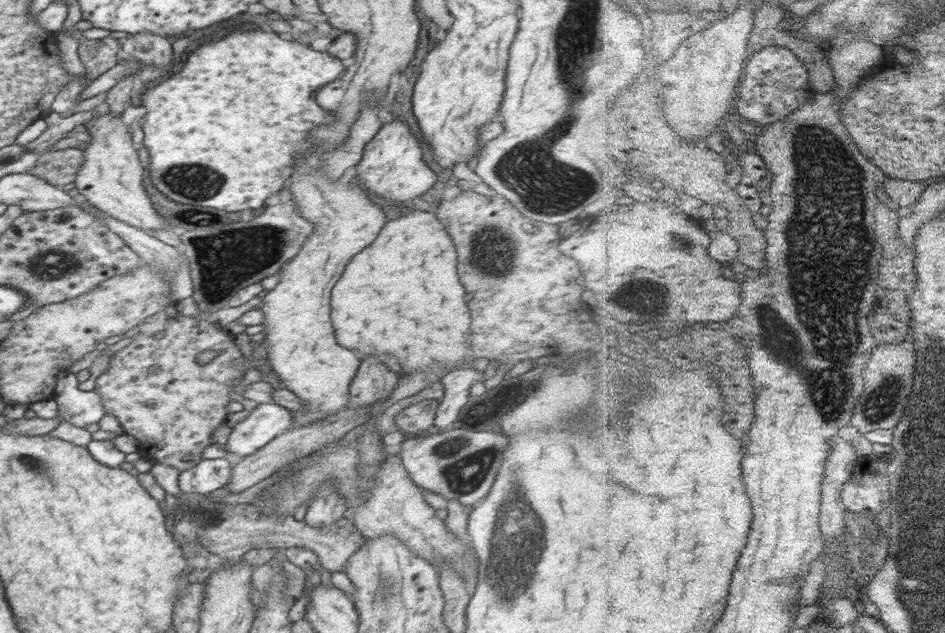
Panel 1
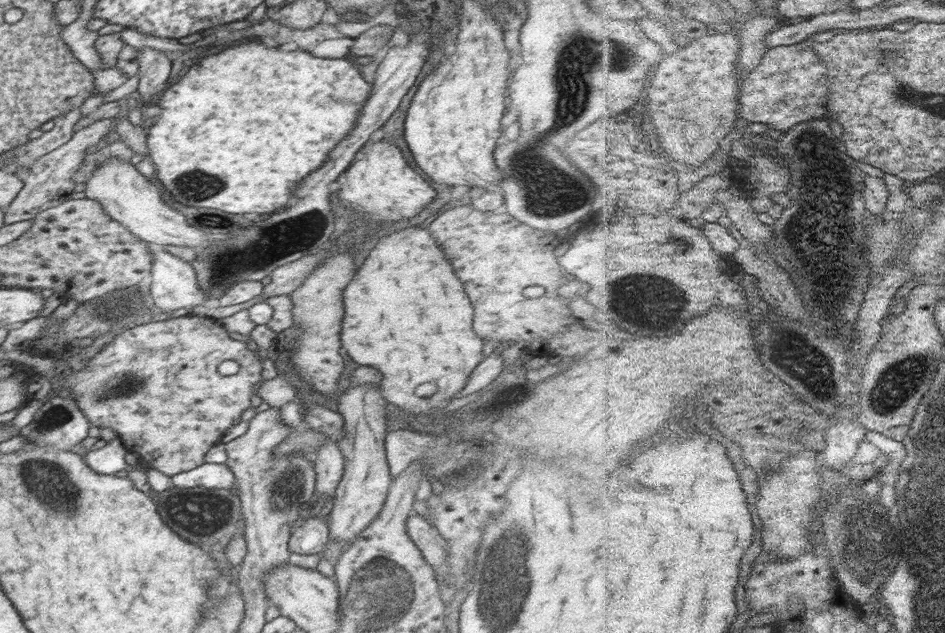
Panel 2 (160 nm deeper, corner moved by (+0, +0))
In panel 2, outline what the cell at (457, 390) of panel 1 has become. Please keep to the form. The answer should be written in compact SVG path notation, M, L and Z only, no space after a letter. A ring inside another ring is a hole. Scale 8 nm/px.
M492 353L483 358L478 366L472 371L466 386L457 392L451 400L476 393L492 382L497 382L505 374L504 357L501 354Z

